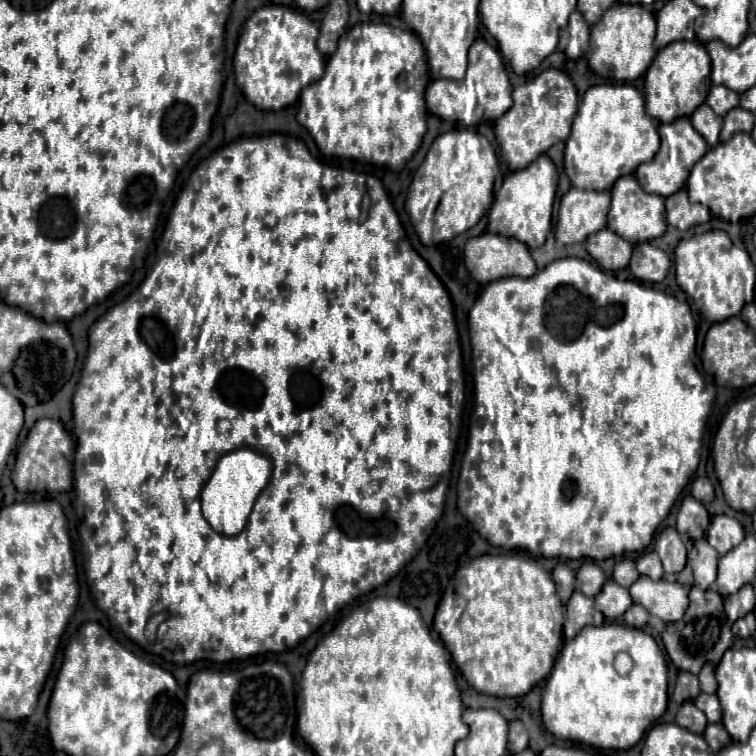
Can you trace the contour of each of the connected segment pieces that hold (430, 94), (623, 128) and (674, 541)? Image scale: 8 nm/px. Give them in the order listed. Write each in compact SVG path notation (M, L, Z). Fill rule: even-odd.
M477 38L468 52L468 66L463 80L433 80L425 92L427 108L443 120L457 120L467 126L494 121L511 106L511 84L500 53L484 39Z
M591 86L583 95L571 136L565 146L565 172L573 186L581 190L609 190L625 174L633 174L639 164L649 162L659 150L659 134L645 112L645 99L633 86Z
M663 528L655 538L655 552L663 562L667 574L681 572L685 566L685 546L675 528Z

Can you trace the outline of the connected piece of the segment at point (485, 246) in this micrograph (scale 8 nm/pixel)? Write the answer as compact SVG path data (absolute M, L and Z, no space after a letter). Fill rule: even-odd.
M491 232L475 236L465 244L465 266L467 266L467 270L471 270L469 274L481 284L493 282L497 278L507 278L507 276L529 278L537 270L537 266L535 266L535 262L533 262L525 244L517 242L515 238L501 236L501 234L491 234Z

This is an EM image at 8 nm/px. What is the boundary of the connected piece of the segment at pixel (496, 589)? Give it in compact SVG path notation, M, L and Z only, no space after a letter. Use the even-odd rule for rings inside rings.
M485 554L472 558L457 569L437 607L433 626L453 662L477 692L501 698L523 696L549 676L563 646L563 604L555 592L551 574L532 557Z

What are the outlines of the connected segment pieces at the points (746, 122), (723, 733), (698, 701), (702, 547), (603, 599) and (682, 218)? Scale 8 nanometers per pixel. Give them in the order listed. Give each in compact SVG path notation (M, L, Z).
M733 108L729 114L725 114L725 122L721 128L721 142L729 140L735 132L751 132L755 124L755 114L743 108Z
M707 724L705 732L703 732L703 738L707 740L709 748L713 752L721 750L721 746L727 746L731 742L731 736L729 732L723 728L723 724Z
M701 692L695 698L695 706L707 716L709 722L721 722L721 706L719 706L719 700L717 700L715 694Z
M705 540L695 542L697 558L693 560L693 576L695 576L695 586L701 590L707 590L715 582L715 572L717 572L717 550L713 550Z
M607 580L603 590L595 596L595 608L603 612L607 620L617 620L625 614L625 610L633 604L629 590L623 586L617 586L617 582Z
M681 188L679 192L665 198L665 206L667 206L667 222L679 230L687 230L687 228L701 224L701 222L707 222L711 218L707 206L691 204L687 200L685 188Z

